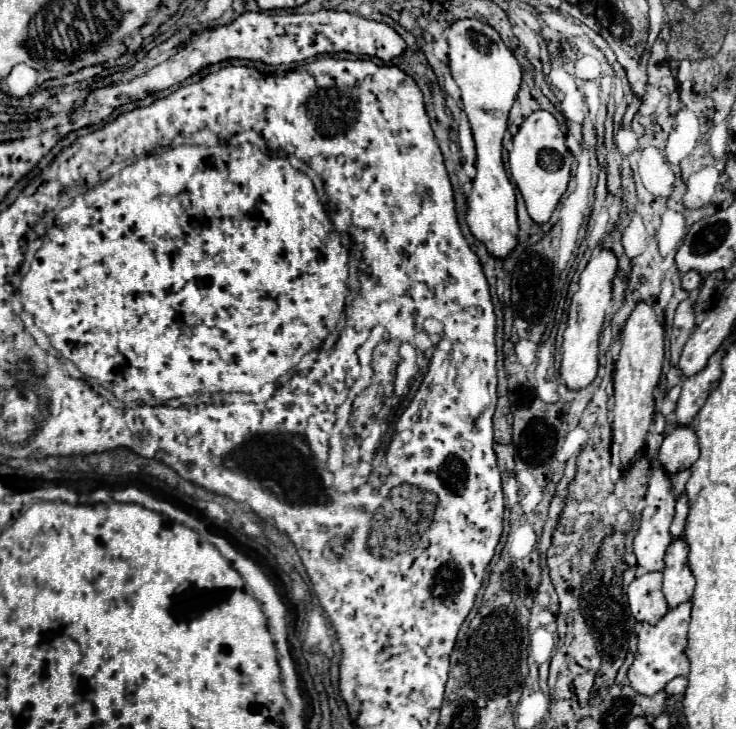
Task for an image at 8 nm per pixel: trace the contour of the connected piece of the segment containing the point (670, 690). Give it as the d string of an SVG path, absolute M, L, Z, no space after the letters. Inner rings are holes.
M683 676L673 678L673 680L665 686L665 692L667 692L667 694L673 694L673 696L681 696L683 690L687 690L687 678L683 678Z

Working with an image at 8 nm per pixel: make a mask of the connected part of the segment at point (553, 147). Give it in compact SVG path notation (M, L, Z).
M537 110L529 118L525 118L525 122L521 124L519 132L513 138L513 150L509 152L509 170L519 192L523 194L529 216L537 224L545 224L551 218L557 202L561 200L569 184L573 164L572 154L581 153L581 150L569 150L565 143L566 137L571 136L582 148L581 126L576 124L576 134L567 133L561 130L559 120L551 112Z

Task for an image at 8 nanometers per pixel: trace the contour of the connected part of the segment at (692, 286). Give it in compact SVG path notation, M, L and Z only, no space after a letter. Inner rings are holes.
M691 270L691 272L683 274L681 282L683 282L683 290L687 290L687 292L693 292L693 290L697 290L697 288L701 286L701 282L703 282L703 276L701 276L697 270Z

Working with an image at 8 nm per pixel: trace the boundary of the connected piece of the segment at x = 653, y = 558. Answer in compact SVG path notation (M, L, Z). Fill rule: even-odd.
M655 464L651 480L649 480L649 490L645 496L645 508L641 514L641 526L639 532L635 536L635 556L637 556L637 564L641 568L645 568L647 572L657 572L663 570L665 562L663 562L663 554L667 550L667 546L671 544L671 532L669 526L673 522L675 516L675 478L671 478L671 474L667 474L663 470L663 466Z

